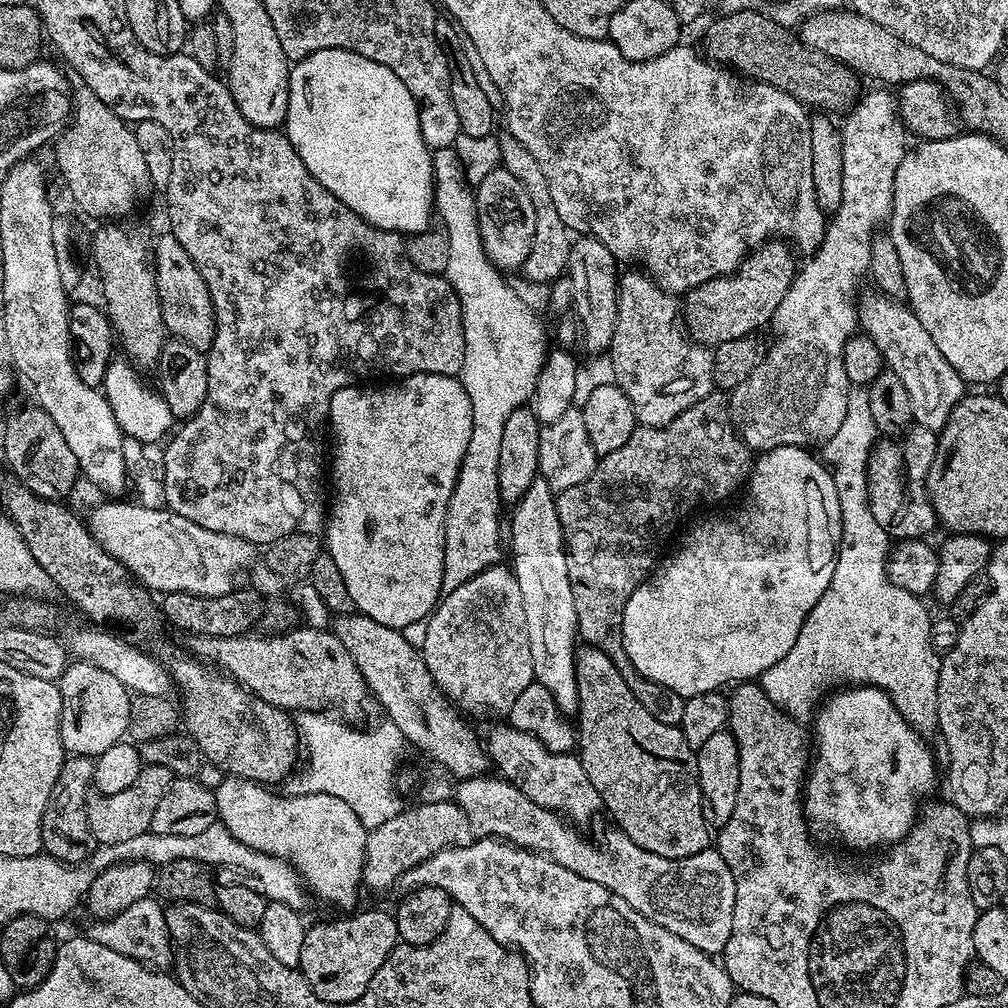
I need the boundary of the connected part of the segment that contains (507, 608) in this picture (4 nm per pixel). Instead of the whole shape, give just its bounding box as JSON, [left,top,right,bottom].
[422,562,534,714]

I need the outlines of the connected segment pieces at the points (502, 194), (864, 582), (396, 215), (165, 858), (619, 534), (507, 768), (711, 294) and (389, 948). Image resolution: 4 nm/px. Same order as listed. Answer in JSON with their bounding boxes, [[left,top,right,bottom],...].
[[475,167,534,270],[758,387,942,734],[282,48,434,234],[92,822,302,905],[556,394,750,670],[486,722,601,826],[682,242,794,346],[298,912,400,1006]]

